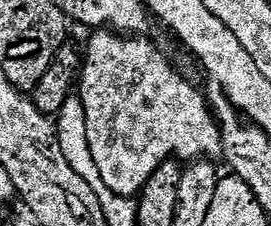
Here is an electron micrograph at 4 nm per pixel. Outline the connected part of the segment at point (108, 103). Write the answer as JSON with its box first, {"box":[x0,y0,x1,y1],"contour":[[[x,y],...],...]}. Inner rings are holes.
{"box":[78,32,221,199],"contour":[[[96,32],[92,34],[93,38],[89,40],[88,42],[88,55],[84,54],[82,58],[82,69],[80,70],[78,74],[78,95],[81,100],[82,108],[85,109],[85,118],[86,118],[86,140],[89,141],[89,148],[90,148],[90,155],[93,156],[93,162],[97,166],[97,176],[101,183],[104,182],[104,186],[106,189],[109,190],[108,194],[115,196],[117,199],[135,199],[137,195],[139,195],[139,192],[141,188],[144,187],[146,184],[146,180],[150,180],[150,176],[153,174],[155,170],[158,169],[158,167],[161,166],[164,162],[171,162],[173,160],[179,159],[181,163],[188,164],[191,163],[193,160],[200,160],[203,159],[205,156],[212,156],[208,154],[212,154],[215,152],[217,153],[218,150],[218,143],[221,141],[221,127],[218,125],[217,119],[214,117],[213,111],[210,109],[210,102],[203,98],[202,95],[199,94],[198,91],[195,90],[194,87],[191,86],[190,83],[187,82],[186,79],[183,78],[180,74],[175,74],[174,71],[172,71],[172,66],[168,62],[164,62],[164,58],[162,55],[159,54],[158,51],[155,50],[154,47],[151,46],[150,43],[144,42],[148,41],[145,40],[143,37],[140,36],[121,36],[119,33],[116,32]]]}

